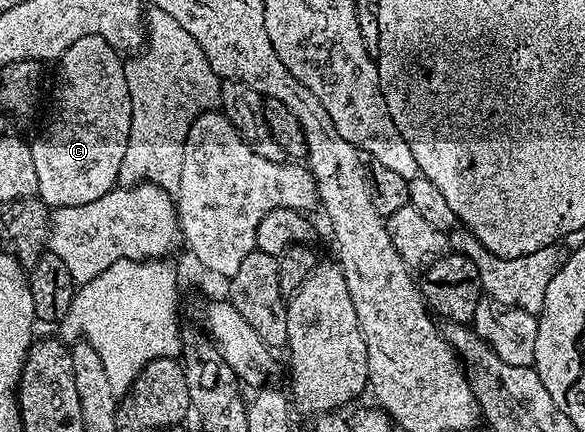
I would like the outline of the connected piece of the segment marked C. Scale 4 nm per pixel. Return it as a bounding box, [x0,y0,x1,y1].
[31,34,131,207]

